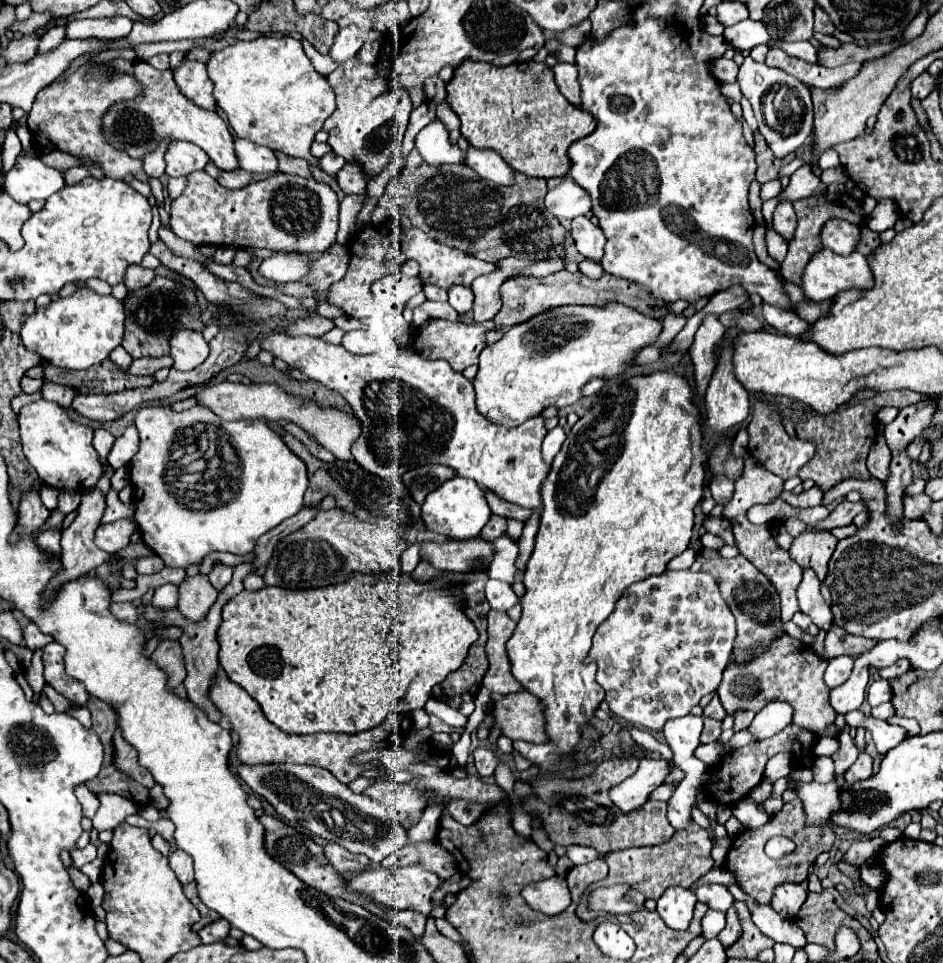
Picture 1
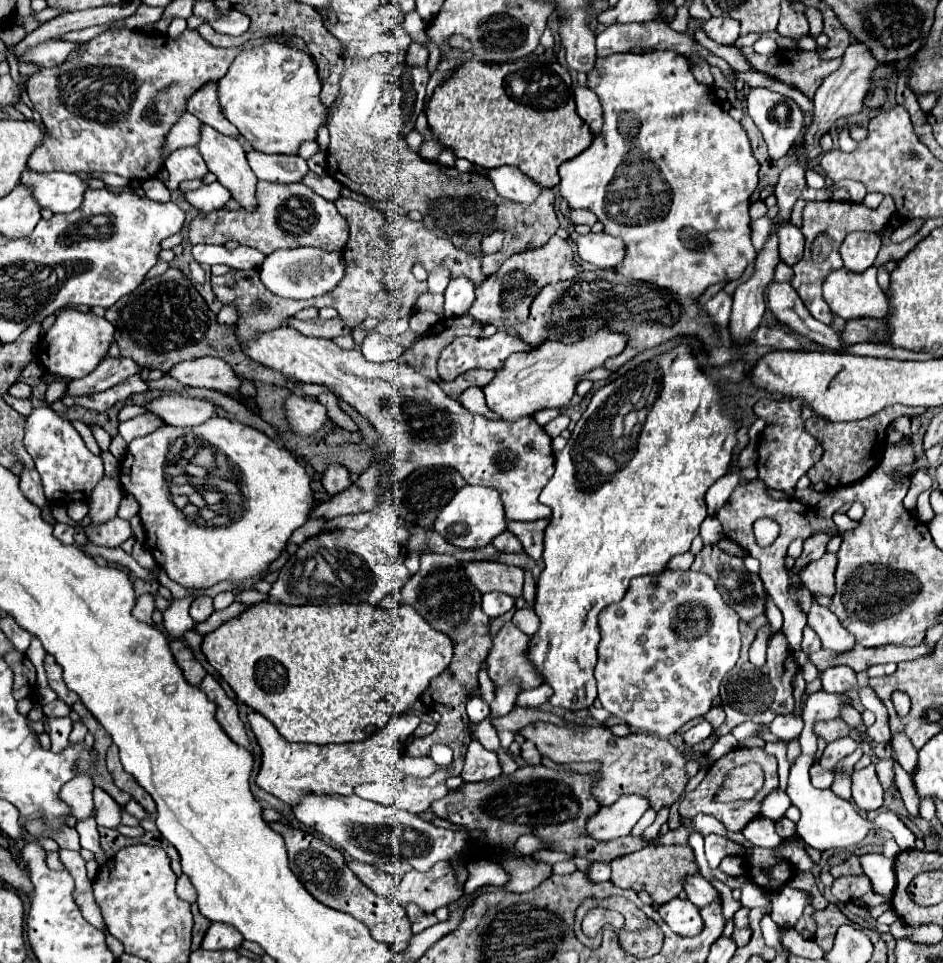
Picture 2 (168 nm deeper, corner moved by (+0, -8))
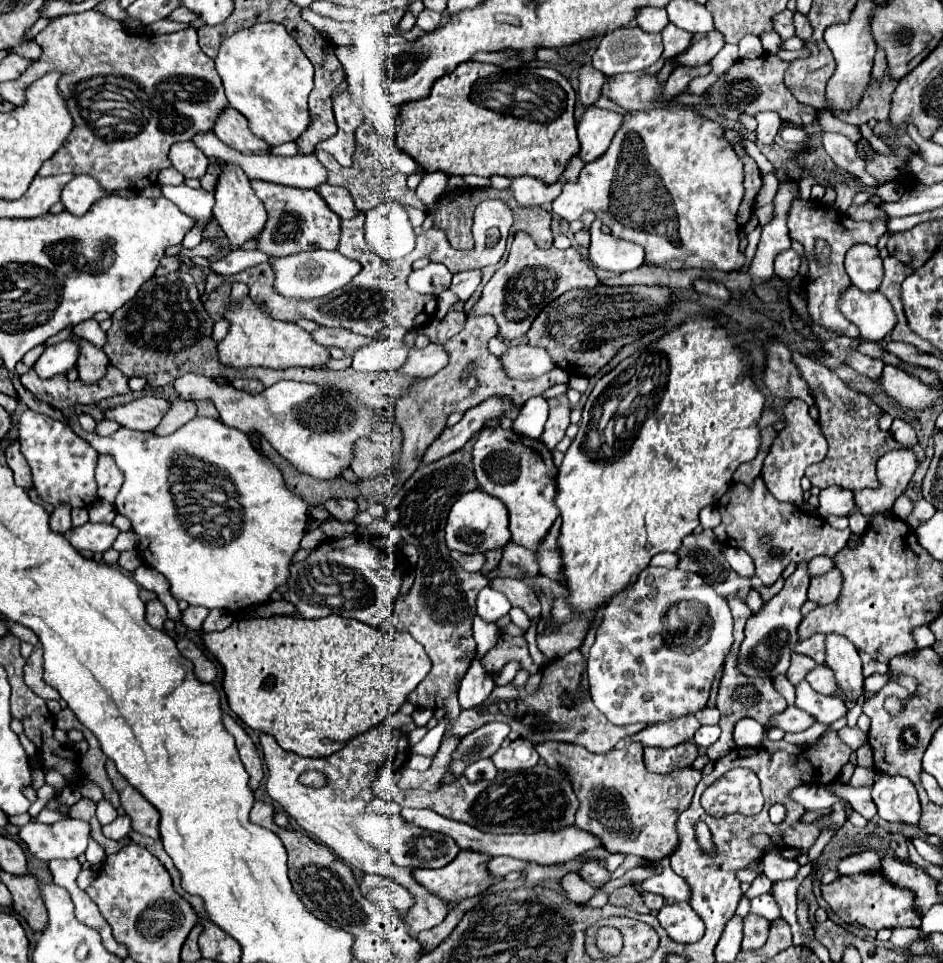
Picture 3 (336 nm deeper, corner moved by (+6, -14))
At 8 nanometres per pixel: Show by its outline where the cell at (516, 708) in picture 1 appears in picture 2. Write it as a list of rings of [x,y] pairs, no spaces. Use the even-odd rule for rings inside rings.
[[[535,722],[521,730],[521,734],[535,742],[537,750],[557,764],[573,762],[601,762],[597,780],[593,782],[593,796],[599,806],[611,806],[623,794],[637,794],[649,800],[649,806],[659,812],[665,806],[673,806],[690,778],[685,772],[685,754],[673,748],[667,740],[651,734],[629,734],[619,738],[603,726],[555,726],[549,722]]]

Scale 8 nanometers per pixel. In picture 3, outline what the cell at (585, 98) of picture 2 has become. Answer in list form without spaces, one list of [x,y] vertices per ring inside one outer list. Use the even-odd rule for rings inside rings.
[[[597,106],[585,108],[585,112],[577,124],[577,134],[579,134],[579,142],[581,142],[579,158],[583,162],[591,162],[597,156],[601,156],[607,150],[617,128],[621,126],[621,120],[623,118],[617,116],[617,112],[601,110]]]

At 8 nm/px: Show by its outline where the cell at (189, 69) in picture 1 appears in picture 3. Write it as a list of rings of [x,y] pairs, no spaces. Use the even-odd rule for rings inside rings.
[[[225,108],[221,116],[217,116],[217,124],[213,126],[213,132],[219,136],[221,142],[225,142],[229,148],[235,148],[239,152],[265,152],[269,146],[251,134],[247,128],[247,120],[233,108]]]

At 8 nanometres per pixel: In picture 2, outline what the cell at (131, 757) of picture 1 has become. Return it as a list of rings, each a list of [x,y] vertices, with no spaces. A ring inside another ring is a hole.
[[[113,744],[109,750],[107,750],[107,768],[115,780],[115,784],[123,790],[123,792],[129,792],[143,808],[147,814],[155,814],[155,802],[153,798],[123,770],[121,762],[119,762],[119,756],[117,756],[117,746]]]

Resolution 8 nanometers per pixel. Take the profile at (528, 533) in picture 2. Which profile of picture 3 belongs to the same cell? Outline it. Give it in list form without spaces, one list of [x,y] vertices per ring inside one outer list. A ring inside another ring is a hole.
[[[557,520],[553,524],[553,528],[549,528],[549,532],[545,534],[545,540],[541,540],[539,550],[535,552],[539,572],[549,576],[551,580],[561,580],[561,554],[559,554],[559,546],[557,546],[559,526],[561,526],[561,520]]]

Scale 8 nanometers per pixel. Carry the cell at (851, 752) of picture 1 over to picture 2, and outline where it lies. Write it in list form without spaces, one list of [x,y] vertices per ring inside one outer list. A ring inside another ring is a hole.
[[[835,774],[835,782],[831,785],[831,790],[843,799],[851,800],[851,778],[843,774]]]

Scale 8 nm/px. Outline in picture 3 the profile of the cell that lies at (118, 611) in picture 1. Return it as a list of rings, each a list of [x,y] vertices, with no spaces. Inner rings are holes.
[[[149,600],[147,602],[147,612],[145,612],[145,620],[147,624],[151,624],[153,628],[163,628],[163,604],[159,600]]]

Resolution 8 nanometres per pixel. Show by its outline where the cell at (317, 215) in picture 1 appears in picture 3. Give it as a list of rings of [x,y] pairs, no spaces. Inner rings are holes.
[[[253,180],[251,186],[269,214],[261,236],[255,240],[261,252],[265,252],[267,256],[289,256],[301,250],[337,250],[341,238],[339,216],[327,208],[325,200],[317,192],[259,180]]]

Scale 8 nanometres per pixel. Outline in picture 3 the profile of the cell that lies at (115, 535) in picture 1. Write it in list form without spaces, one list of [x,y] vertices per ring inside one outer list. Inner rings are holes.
[[[87,522],[79,528],[71,528],[65,538],[77,550],[91,550],[91,552],[105,552],[117,540],[119,530],[113,524],[93,524]]]

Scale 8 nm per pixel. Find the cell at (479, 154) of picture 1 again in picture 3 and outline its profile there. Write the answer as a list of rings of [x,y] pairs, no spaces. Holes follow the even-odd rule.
[[[519,176],[519,178],[511,178],[511,194],[517,200],[519,206],[525,208],[533,208],[533,206],[543,206],[543,204],[551,204],[559,194],[561,194],[561,186],[563,182],[555,182],[555,184],[543,184],[537,178],[529,178],[529,176]]]

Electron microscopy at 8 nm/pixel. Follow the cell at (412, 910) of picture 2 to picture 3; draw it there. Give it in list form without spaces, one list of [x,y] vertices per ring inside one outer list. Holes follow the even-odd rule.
[[[381,724],[357,738],[349,740],[339,752],[335,752],[327,758],[303,758],[299,754],[287,752],[269,734],[261,734],[259,740],[261,740],[267,770],[269,770],[269,776],[265,780],[265,790],[271,796],[271,800],[275,800],[303,830],[313,834],[321,844],[329,846],[347,864],[351,864],[363,872],[369,872],[369,874],[389,876],[395,882],[399,882],[401,886],[405,886],[415,898],[415,904],[405,914],[405,924],[411,934],[419,934],[421,930],[429,930],[445,920],[447,904],[443,900],[439,900],[437,896],[429,894],[419,884],[415,884],[409,868],[395,866],[387,854],[379,854],[377,850],[373,850],[365,842],[361,842],[355,828],[351,826],[351,818],[365,812],[367,804],[373,800],[371,784],[377,776],[377,768],[383,766],[391,756],[397,754],[399,738],[407,738],[401,728],[393,730],[393,728],[387,728]],[[307,770],[323,772],[327,778],[327,784],[323,788],[303,786],[299,782],[299,776]]]

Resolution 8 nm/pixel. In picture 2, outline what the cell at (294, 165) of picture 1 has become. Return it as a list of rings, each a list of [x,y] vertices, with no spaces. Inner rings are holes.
[[[311,172],[311,174],[307,174],[307,178],[303,178],[301,182],[307,184],[311,190],[315,190],[319,196],[323,196],[323,198],[327,198],[327,200],[331,200],[331,202],[335,202],[337,198],[341,198],[341,188],[343,188],[343,186],[341,186],[337,180],[333,180],[329,174],[319,176],[319,174]]]

